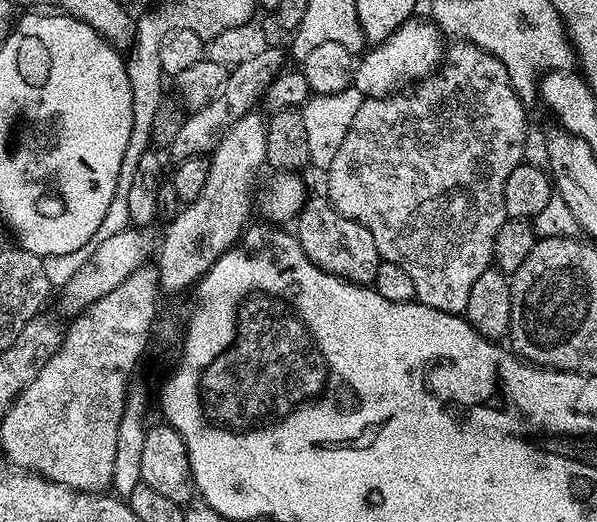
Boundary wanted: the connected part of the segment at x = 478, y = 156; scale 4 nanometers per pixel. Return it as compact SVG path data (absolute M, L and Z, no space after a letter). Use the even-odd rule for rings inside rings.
M456 41L451 45L453 53L460 56L446 60L437 75L429 74L427 79L382 99L363 100L326 170L326 198L342 217L350 217L370 229L381 260L393 262L410 277L419 302L458 315L466 309L466 301L470 301L474 281L493 266L494 237L498 237L498 229L508 218L502 193L506 177L524 162L528 135L524 124L529 120L524 112L526 104L512 88L506 65L498 57L472 43ZM516 119L525 123L512 131Z

